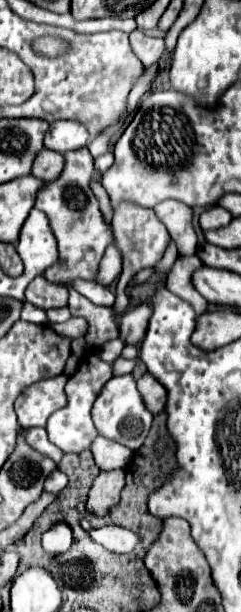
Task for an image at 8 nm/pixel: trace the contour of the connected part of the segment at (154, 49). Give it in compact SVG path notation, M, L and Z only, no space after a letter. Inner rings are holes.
M133 31L131 35L131 49L133 53L139 57L139 61L145 65L145 67L151 67L153 63L157 63L165 51L165 43L163 39L157 39L157 37L147 37L143 35L141 31Z

